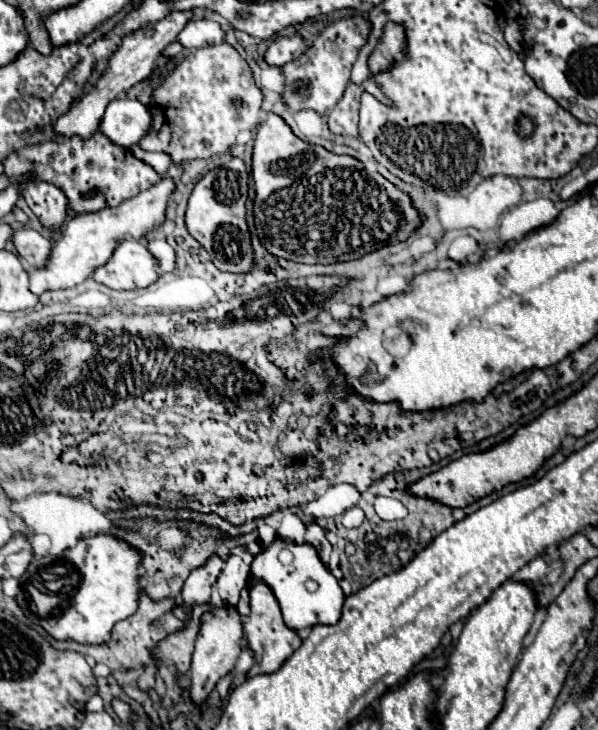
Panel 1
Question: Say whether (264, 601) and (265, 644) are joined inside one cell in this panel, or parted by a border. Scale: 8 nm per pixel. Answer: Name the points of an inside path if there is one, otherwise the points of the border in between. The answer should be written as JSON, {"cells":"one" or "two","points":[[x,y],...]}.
{"cells":"one","points":[[267,618]]}

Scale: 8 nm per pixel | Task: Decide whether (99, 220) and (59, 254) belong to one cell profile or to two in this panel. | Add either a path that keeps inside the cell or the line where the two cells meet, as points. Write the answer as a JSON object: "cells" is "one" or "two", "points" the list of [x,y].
{"cells":"one","points":[[79,237]]}

